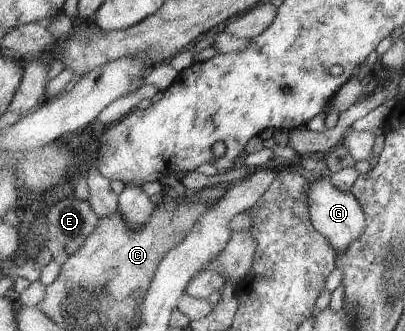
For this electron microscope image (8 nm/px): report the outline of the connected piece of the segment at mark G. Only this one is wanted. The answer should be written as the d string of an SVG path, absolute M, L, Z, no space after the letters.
M328 173L322 179L312 183L308 202L311 223L314 223L317 231L330 239L339 255L342 251L347 251L366 231L367 215L365 215L362 203L352 192L341 191L335 187Z

